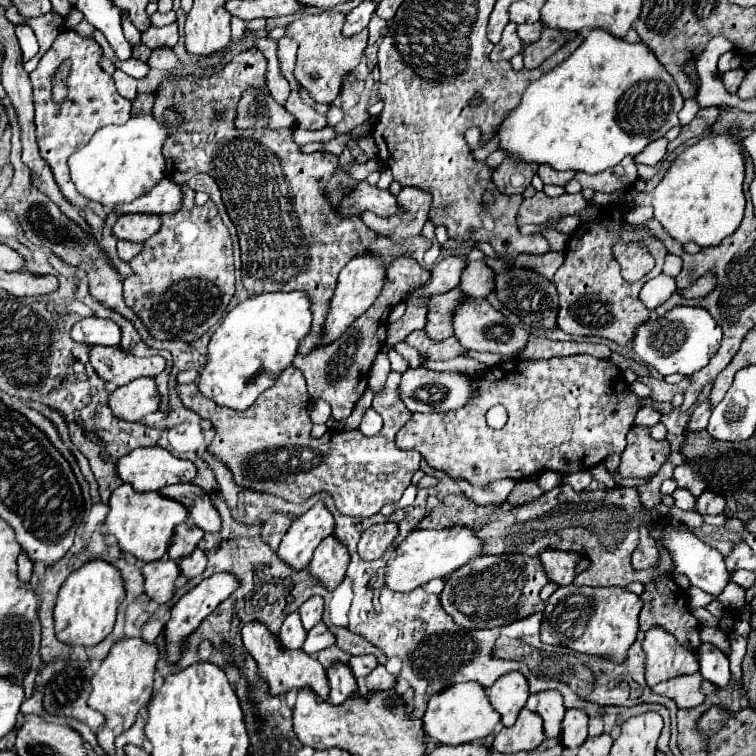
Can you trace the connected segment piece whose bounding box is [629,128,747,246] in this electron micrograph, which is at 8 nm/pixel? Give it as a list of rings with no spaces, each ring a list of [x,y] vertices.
[[[735,128],[717,136],[705,136],[697,144],[683,150],[653,191],[641,192],[636,196],[635,188],[631,188],[629,193],[632,194],[635,206],[638,206],[638,198],[647,198],[647,202],[651,202],[655,208],[655,218],[681,244],[719,244],[723,238],[737,230],[745,208],[743,180],[747,154],[739,140],[739,132],[741,130]]]

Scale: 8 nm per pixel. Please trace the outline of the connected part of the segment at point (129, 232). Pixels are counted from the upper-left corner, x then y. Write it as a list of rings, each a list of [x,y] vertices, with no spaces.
[[[129,214],[119,216],[113,226],[115,238],[125,238],[131,242],[145,242],[161,228],[161,216],[141,216],[141,214]]]

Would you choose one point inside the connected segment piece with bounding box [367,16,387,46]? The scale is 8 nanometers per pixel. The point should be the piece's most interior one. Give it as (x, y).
(376, 26)

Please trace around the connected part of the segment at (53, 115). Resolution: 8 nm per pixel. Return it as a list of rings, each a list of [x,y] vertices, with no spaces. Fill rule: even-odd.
[[[67,28],[61,34],[57,34],[51,48],[47,52],[43,52],[37,68],[29,74],[29,80],[31,80],[31,86],[33,86],[37,144],[39,144],[39,152],[43,156],[43,160],[51,166],[51,172],[53,172],[55,182],[59,184],[63,196],[79,212],[91,210],[101,220],[105,220],[107,218],[105,208],[101,204],[93,204],[93,200],[85,200],[77,192],[73,180],[69,178],[69,166],[67,166],[69,156],[73,152],[77,152],[77,148],[83,148],[99,128],[109,126],[109,124],[125,124],[131,118],[131,100],[125,100],[117,92],[117,88],[113,84],[113,76],[107,74],[99,66],[101,56],[103,56],[101,46],[95,40],[83,38],[75,30]],[[63,60],[71,60],[71,74],[69,74],[69,80],[67,80],[69,94],[67,94],[67,100],[63,104],[55,104],[51,100],[51,76]]]

